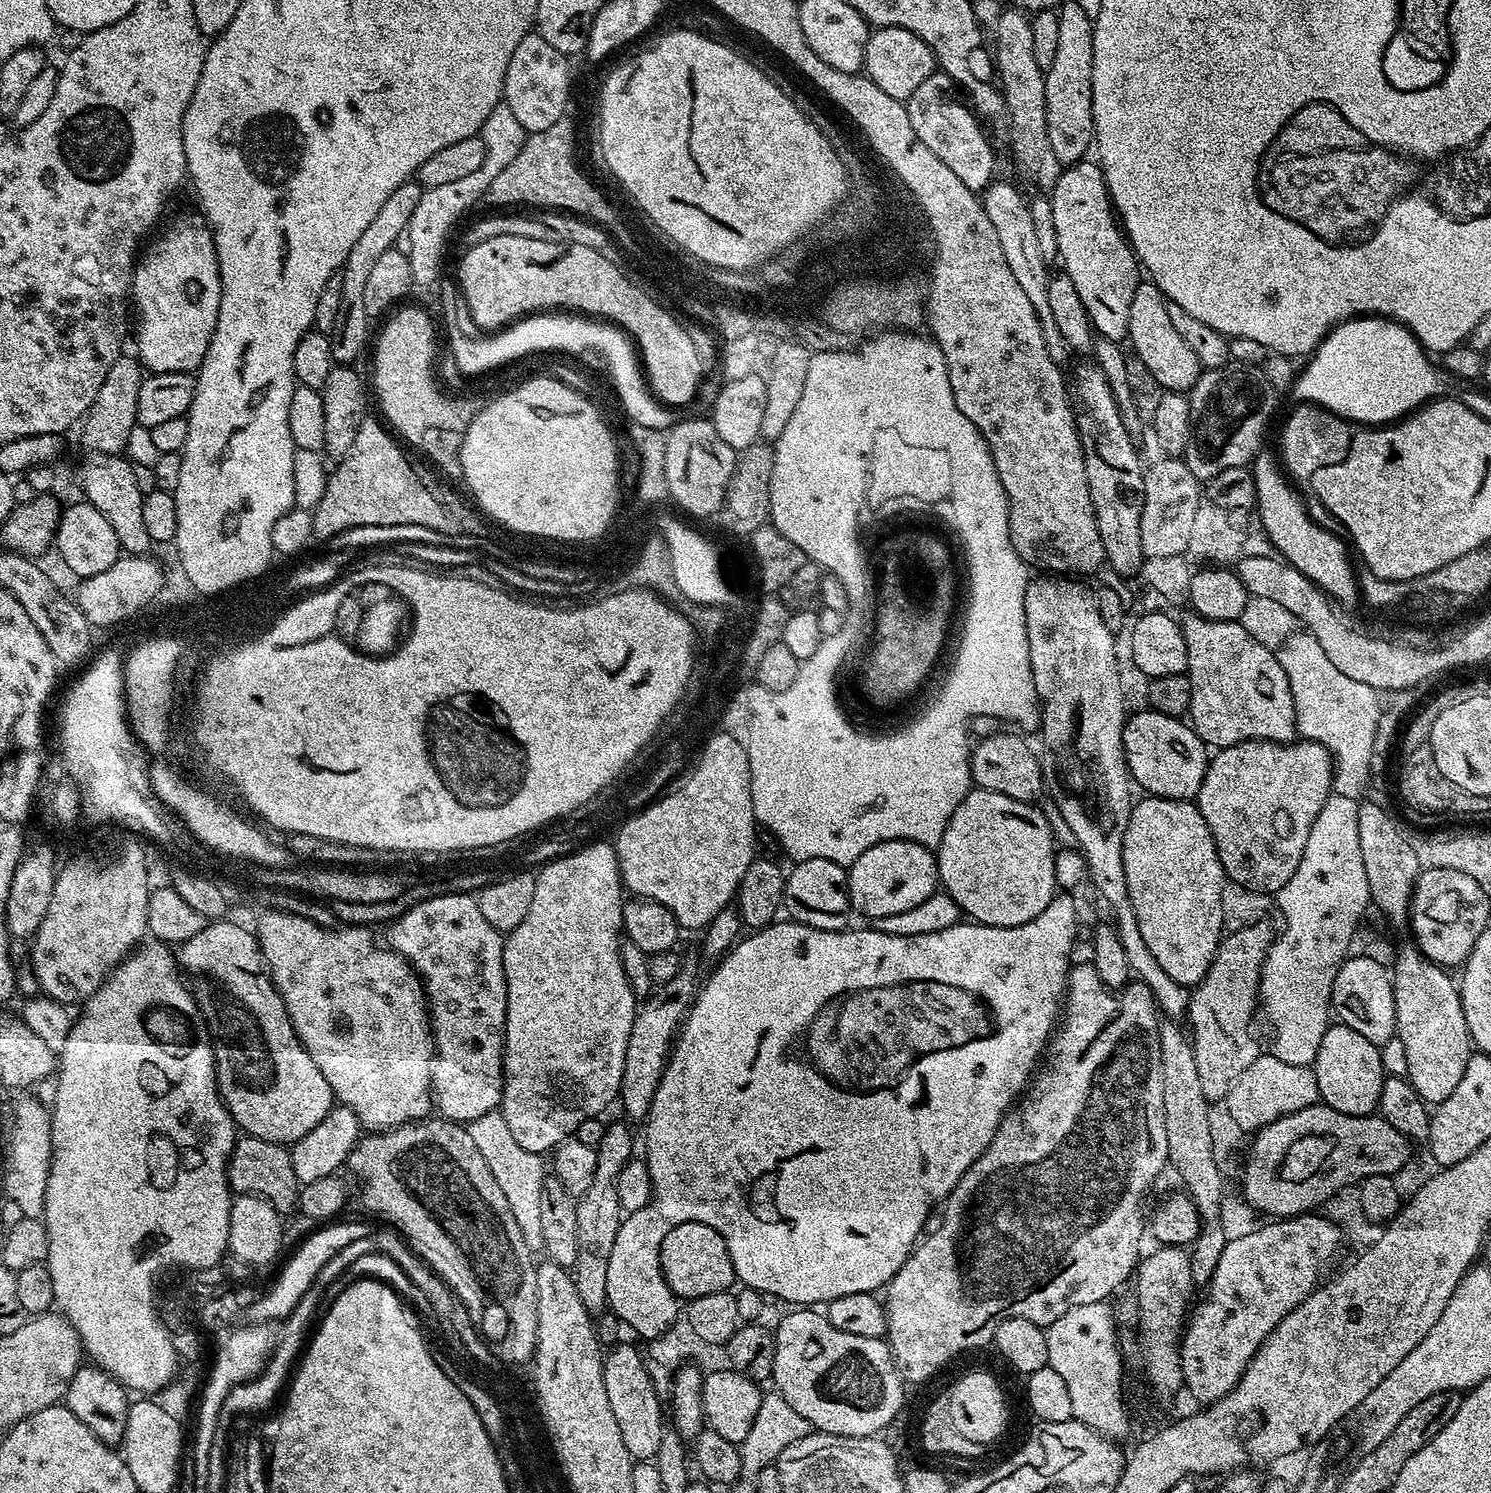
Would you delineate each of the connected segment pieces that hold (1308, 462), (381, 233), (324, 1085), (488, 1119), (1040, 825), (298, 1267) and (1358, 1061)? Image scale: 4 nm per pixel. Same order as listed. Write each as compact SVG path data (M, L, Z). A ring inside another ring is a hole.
M1300 406L1285 422L1284 433L1280 436L1282 463L1312 493L1316 489L1316 476L1320 476L1324 468L1336 468L1336 464L1344 464L1344 460L1352 456L1352 448L1356 448L1356 440L1360 440L1360 436L1372 436L1372 426L1357 426L1319 406Z
M409 182L398 186L390 198L386 198L382 210L378 210L378 215L374 217L370 226L362 230L358 237L358 242L354 242L350 254L346 254L346 262L342 271L339 273L342 278L342 306L338 310L338 322L335 330L330 333L332 341L332 358L337 365L348 366L360 356L360 351L364 348L364 343L368 340L368 324L370 317L366 314L364 305L364 291L366 290L366 281L370 278L370 270L377 264L378 257L386 254L386 250L397 247L396 239L403 237L408 231L408 223L414 214L415 208L420 201L422 189L419 183Z
M227 918L205 923L204 929L198 934L194 934L194 938L179 945L178 964L183 975L190 981L192 995L196 997L196 1005L199 1006L201 1012L210 1014L210 1035L215 1041L216 1050L216 1083L220 1090L220 1098L224 1101L224 1108L232 1115L232 1121L236 1123L237 1129L254 1138L262 1138L285 1146L291 1146L306 1134L310 1134L310 1130L314 1130L314 1126L318 1126L318 1122L322 1122L322 1118L326 1118L326 1114L334 1107L330 1082L326 1082L326 1078L322 1078L322 1072L318 1070L318 1066L314 1066L314 1060L310 1058L310 1054L306 1054L306 1050L300 1044L298 1034L288 1017L284 999L276 991L271 975L266 971L264 956L260 953L260 941L256 939L255 934L247 933L246 930L242 930Z
M498 1110L482 1114L482 1118L472 1120L466 1127L474 1146L478 1146L478 1154L482 1154L486 1166L490 1166L490 1174L494 1174L502 1194L506 1194L506 1206L510 1206L510 1214L514 1214L514 1222L518 1222L522 1238L528 1243L529 1248L543 1249L540 1203L542 1186L546 1179L545 1157L539 1152L531 1152L518 1146L514 1134L510 1134L510 1126L506 1126L506 1118Z
M973 787L965 791L962 802L942 834L942 842L935 849L936 871L943 891L949 892L958 902L961 913L977 924L988 924L992 928L1013 928L1022 926L1046 906L1057 895L1055 880L1055 858L1058 844L1052 841L1052 824L1036 809L1035 803L1015 800L1006 794L991 792L985 788Z
M344 1220L339 1222L328 1222L317 1232L312 1232L300 1244L300 1249L289 1258L284 1264L284 1269L276 1276L276 1281L261 1294L257 1300L244 1304L240 1308L241 1321L249 1324L263 1324L265 1322L283 1322L291 1316L292 1312L302 1302L302 1298L309 1293L309 1286L313 1285L319 1271L326 1262L340 1250L345 1249L355 1239L366 1238L370 1235L370 1228L359 1224L356 1220ZM341 1223L341 1224L340 1224ZM305 1284L305 1285L304 1285Z
M1339 1022L1329 1026L1326 1034L1322 1034L1322 1046L1318 1046L1314 1065L1321 1101L1347 1116L1375 1113L1386 1075L1380 1051L1374 1042L1362 1038L1358 1030L1350 1030Z

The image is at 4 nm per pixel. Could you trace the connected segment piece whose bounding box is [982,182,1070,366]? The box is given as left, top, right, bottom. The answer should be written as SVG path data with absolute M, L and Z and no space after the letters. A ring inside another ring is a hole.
M993 182L982 193L984 209L990 222L994 222L994 230L998 230L998 242L1002 242L1002 254L1006 254L1006 262L1017 280L1018 286L1022 286L1026 298L1030 298L1030 304L1040 319L1042 334L1046 338L1046 350L1050 350L1050 358L1058 365L1067 365L1070 349L1066 338L1058 334L1058 326L1054 323L1054 310L1050 310L1050 301L1046 294L1050 269L1047 268L1046 258L1042 250L1038 250L1038 230L1034 230L1034 218L1028 209L1029 201L1020 194L1012 184L999 184Z

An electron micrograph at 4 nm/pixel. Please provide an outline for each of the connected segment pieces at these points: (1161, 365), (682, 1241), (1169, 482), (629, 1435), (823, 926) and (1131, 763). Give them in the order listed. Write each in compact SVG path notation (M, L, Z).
M1142 282L1134 290L1134 298L1130 302L1130 326L1126 340L1127 343L1132 343L1131 351L1146 365L1146 370L1154 374L1154 378L1162 385L1165 392L1187 393L1200 380L1202 369L1198 357L1195 356L1194 350L1190 350L1190 345L1178 335L1178 329L1174 327L1170 314L1166 314L1166 301L1162 290L1156 284Z
M682 1222L682 1226L674 1226L662 1238L660 1247L660 1270L668 1288L681 1301L702 1298L702 1294L718 1294L727 1292L737 1283L734 1262L730 1258L730 1250L726 1250L726 1242L714 1226L706 1226L702 1222Z
M1161 457L1160 461L1147 469L1144 476L1142 510L1142 550L1147 558L1165 558L1180 554L1188 536L1192 534L1193 523L1202 500L1196 497L1198 481L1194 478L1183 459Z
M621 1342L615 1345L604 1358L604 1381L610 1410L614 1410L618 1430L622 1430L622 1442L626 1442L626 1450L630 1450L633 1461L655 1461L658 1445L662 1442L662 1430L666 1427L666 1410L654 1390L654 1382L650 1382L645 1357L640 1357L639 1350L632 1344Z
M810 858L791 865L782 891L782 904L793 921L827 932L843 932L849 927L848 912L853 911L848 897L848 874L845 865L830 862L830 858Z
M1153 710L1145 711L1138 713L1133 720L1131 717L1124 726L1124 757L1128 763L1128 775L1139 787L1141 784L1149 796L1192 800L1198 794L1208 769L1209 749L1183 719Z

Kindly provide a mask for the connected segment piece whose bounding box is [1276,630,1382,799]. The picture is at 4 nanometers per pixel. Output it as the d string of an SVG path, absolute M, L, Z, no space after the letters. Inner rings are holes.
M1295 630L1277 649L1279 664L1286 671L1294 698L1297 733L1326 746L1334 761L1333 793L1359 799L1367 789L1374 734L1381 714L1377 691L1336 669L1318 640L1307 630Z

